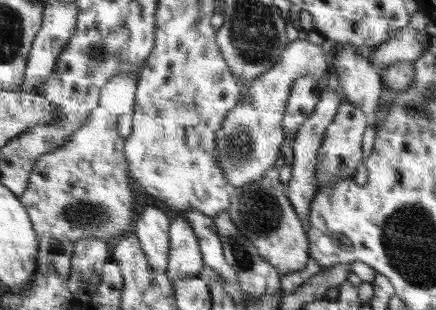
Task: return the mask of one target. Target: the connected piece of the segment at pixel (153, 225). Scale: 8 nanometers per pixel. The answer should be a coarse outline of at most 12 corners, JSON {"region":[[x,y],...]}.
{"region":[[144,204],[135,234],[153,272],[165,274],[169,217]]}

